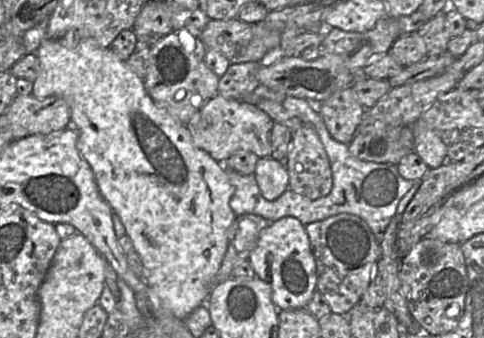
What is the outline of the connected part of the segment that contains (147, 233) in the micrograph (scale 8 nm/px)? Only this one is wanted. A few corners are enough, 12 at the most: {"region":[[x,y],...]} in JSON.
{"region":[[110,48],[36,51],[77,149],[184,320],[228,248],[222,163]]}

